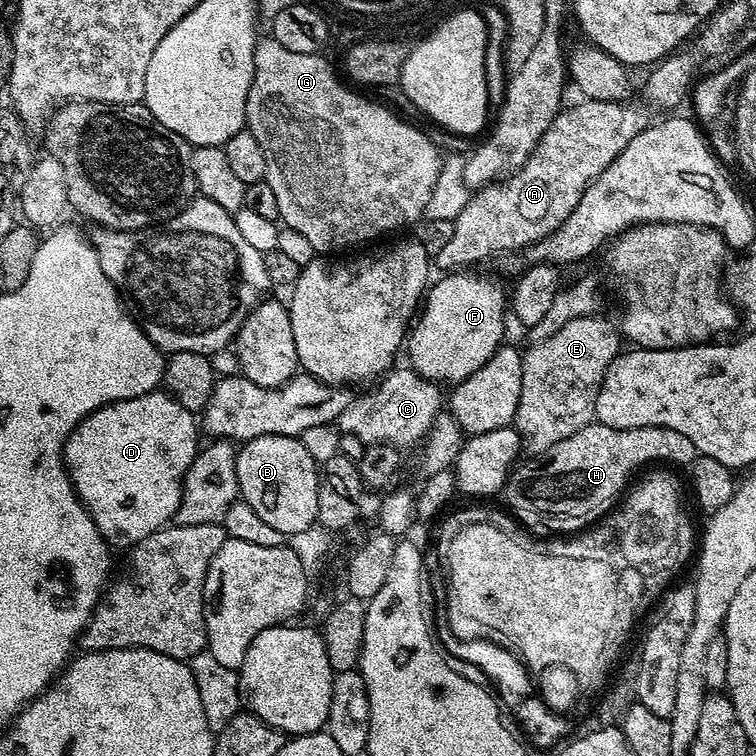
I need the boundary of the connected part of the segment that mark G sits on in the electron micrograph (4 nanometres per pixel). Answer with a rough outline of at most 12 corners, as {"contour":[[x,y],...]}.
{"contour":[[256,45],[280,220],[340,254],[424,216],[442,155],[314,52]]}

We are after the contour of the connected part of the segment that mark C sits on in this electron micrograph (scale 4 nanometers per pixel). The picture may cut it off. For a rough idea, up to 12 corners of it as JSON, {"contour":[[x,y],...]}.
{"contour":[[397,367],[338,417],[361,445],[419,445],[442,412],[433,381]]}

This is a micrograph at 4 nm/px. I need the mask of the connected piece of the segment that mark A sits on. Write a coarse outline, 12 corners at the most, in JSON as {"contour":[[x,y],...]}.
{"contour":[[629,102],[557,114],[434,258],[464,270],[562,226],[650,123]]}

